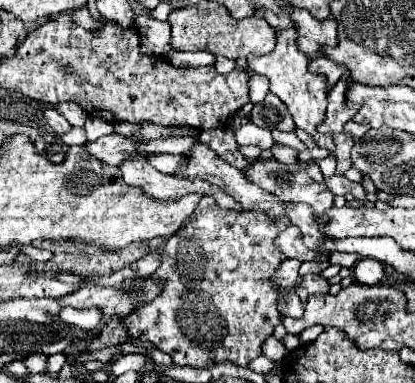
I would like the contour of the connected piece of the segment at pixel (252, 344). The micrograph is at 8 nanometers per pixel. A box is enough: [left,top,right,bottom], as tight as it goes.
[122,199,288,367]

